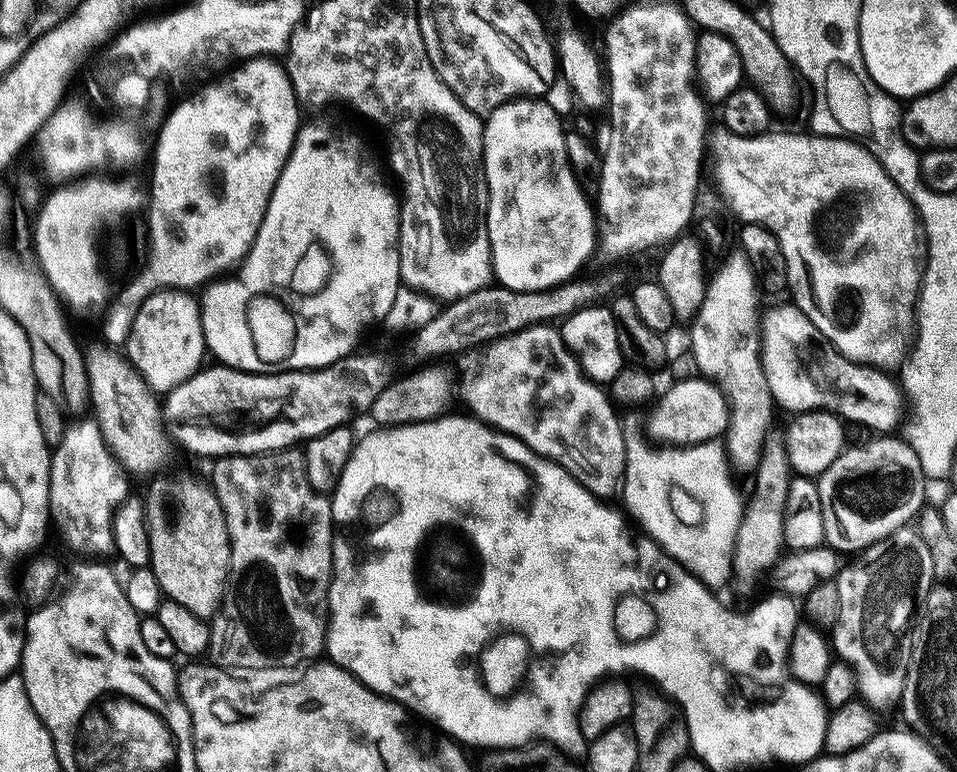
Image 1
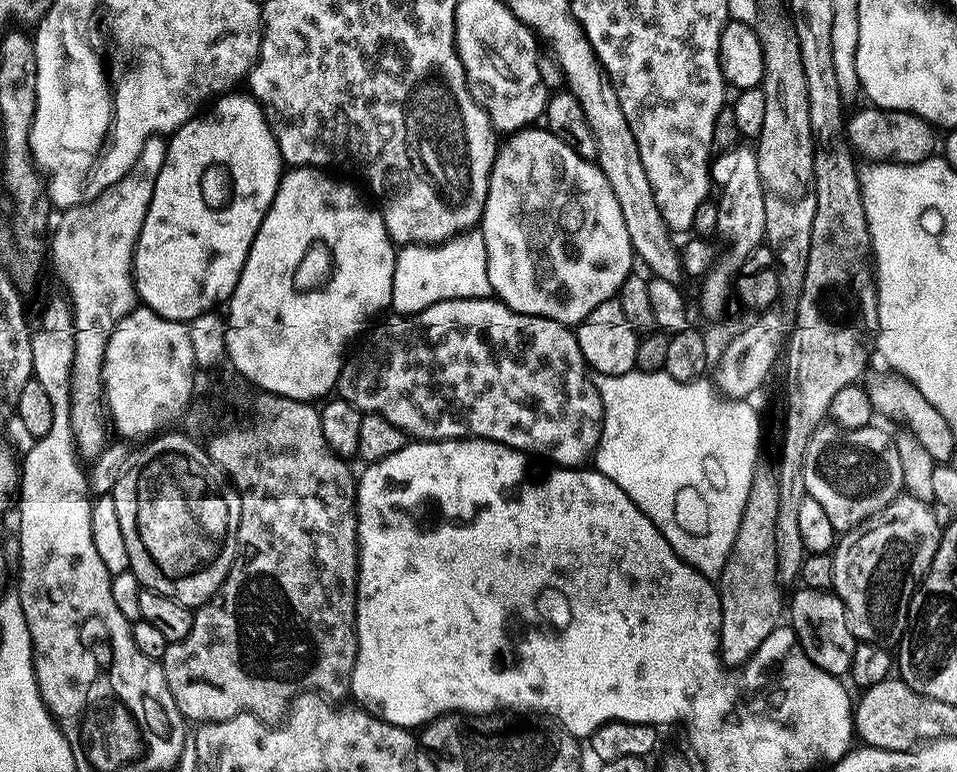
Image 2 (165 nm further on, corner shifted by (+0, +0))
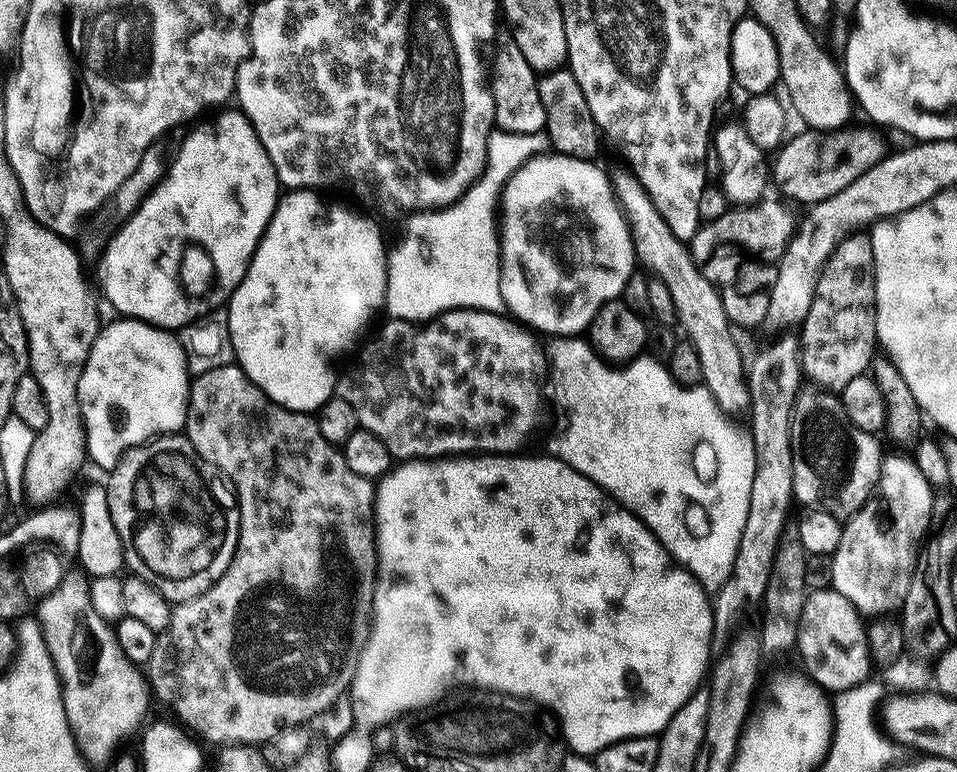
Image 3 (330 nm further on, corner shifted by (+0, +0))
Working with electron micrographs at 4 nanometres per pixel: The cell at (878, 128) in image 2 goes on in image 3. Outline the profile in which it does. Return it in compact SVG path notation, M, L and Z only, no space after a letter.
M800 130L795 134L789 135L784 143L779 145L776 161L773 159L770 164L770 180L776 188L781 192L781 197L787 198L789 201L797 200L803 206L811 206L822 202L826 198L830 198L834 194L838 194L838 190L846 190L846 186L850 186L850 182L854 182L854 178L858 178L862 174L866 174L866 170L870 170L880 160L884 159L886 149L884 149L884 140L876 132L862 130L837 130L835 132L818 132L815 130Z

